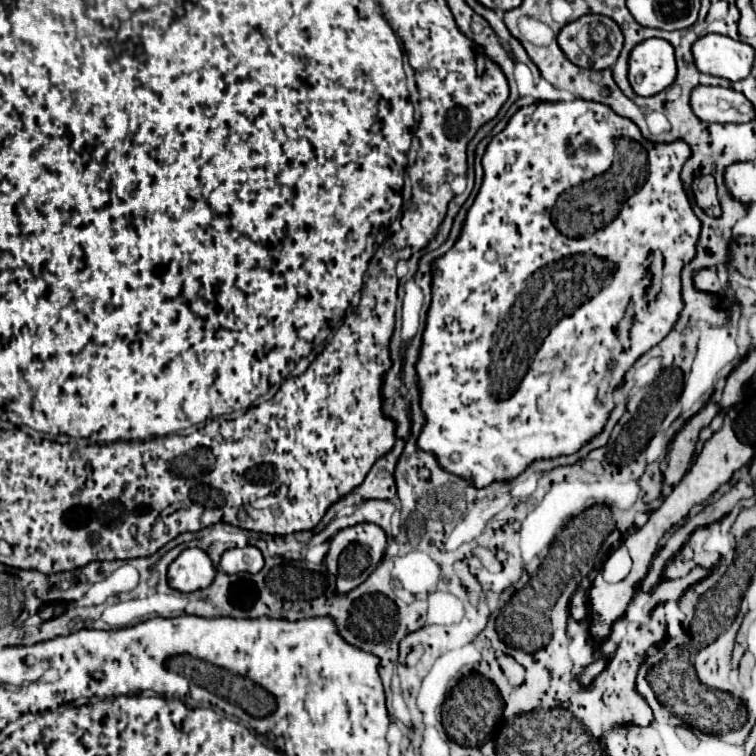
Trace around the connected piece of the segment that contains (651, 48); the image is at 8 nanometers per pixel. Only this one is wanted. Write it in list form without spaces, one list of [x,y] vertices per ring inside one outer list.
[[[645,39],[629,55],[629,83],[641,97],[651,97],[675,81],[673,47],[663,39]]]

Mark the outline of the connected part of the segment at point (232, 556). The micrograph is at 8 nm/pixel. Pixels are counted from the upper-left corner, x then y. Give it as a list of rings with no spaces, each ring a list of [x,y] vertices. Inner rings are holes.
[[[247,545],[241,549],[239,547],[227,549],[225,555],[221,557],[221,569],[229,575],[241,573],[241,571],[257,573],[257,571],[261,571],[261,567],[263,567],[263,555],[253,545]]]

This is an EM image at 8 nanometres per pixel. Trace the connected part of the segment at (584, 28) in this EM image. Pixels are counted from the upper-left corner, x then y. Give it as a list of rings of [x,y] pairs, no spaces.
[[[583,15],[577,21],[567,23],[561,29],[561,33],[557,35],[557,41],[559,41],[561,51],[565,53],[565,57],[573,65],[587,67],[587,69],[597,69],[597,71],[609,69],[617,61],[619,51],[623,47],[621,29],[617,27],[617,23],[613,19],[603,17],[603,15]]]

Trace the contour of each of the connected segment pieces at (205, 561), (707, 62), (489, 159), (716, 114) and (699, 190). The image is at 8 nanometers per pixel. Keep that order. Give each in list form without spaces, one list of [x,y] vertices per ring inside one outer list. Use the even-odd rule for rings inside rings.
[[[197,547],[185,549],[169,565],[169,585],[183,593],[209,587],[213,577],[215,577],[215,569],[211,565],[209,555],[205,555],[205,551]]]
[[[709,33],[691,47],[695,67],[701,73],[725,77],[729,81],[745,79],[751,71],[755,51],[747,43],[733,41],[725,35]]]
[[[575,99],[575,101],[567,101],[567,103],[565,101],[533,103],[533,105],[521,107],[509,119],[507,127],[499,135],[493,137],[493,141],[487,145],[487,151],[483,155],[485,179],[483,179],[481,191],[475,197],[475,203],[471,205],[471,209],[467,213],[463,233],[461,233],[459,241],[443,257],[435,259],[435,263],[431,267],[433,301],[431,301],[431,309],[427,313],[421,357],[417,361],[417,373],[419,373],[419,385],[421,385],[421,409],[427,417],[427,425],[423,427],[417,445],[423,451],[433,453],[445,471],[471,479],[475,483],[475,487],[485,487],[493,481],[517,477],[535,459],[571,455],[571,453],[579,451],[581,445],[585,445],[589,439],[593,439],[603,429],[607,415],[611,413],[611,409],[615,405],[613,391],[623,383],[625,371],[645,351],[649,351],[653,345],[657,345],[673,329],[673,325],[679,317],[679,311],[683,309],[679,273],[681,273],[681,267],[693,259],[695,243],[697,243],[699,229],[701,229],[699,227],[701,223],[695,217],[691,203],[683,191],[681,179],[679,179],[681,167],[689,159],[689,155],[691,155],[691,149],[685,141],[653,145],[641,137],[639,127],[631,119],[619,117],[611,107],[607,107],[603,103],[585,101],[585,99]],[[653,249],[659,249],[665,257],[663,291],[657,295],[657,301],[645,301],[645,305],[643,305],[641,295],[643,295],[645,281],[649,277],[647,265],[649,265],[649,255]],[[631,299],[635,301],[637,311],[635,311],[635,321],[633,321],[631,335],[629,335],[631,345],[629,345],[629,349],[623,349],[621,343],[617,341],[613,329],[621,321],[621,313]]]
[[[695,87],[689,105],[701,121],[747,123],[755,117],[755,109],[747,97],[725,87]]]
[[[711,175],[697,177],[691,183],[691,193],[695,197],[695,203],[709,215],[709,217],[719,217],[721,215],[721,205],[717,201],[717,187],[715,179]]]

